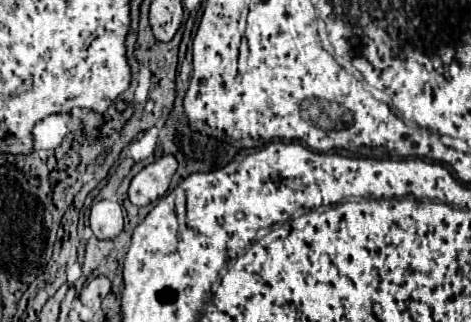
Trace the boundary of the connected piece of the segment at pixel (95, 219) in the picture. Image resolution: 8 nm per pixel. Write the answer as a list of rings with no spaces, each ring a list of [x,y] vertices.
[[[101,200],[91,206],[91,230],[99,240],[111,240],[123,230],[123,214],[117,200]]]

